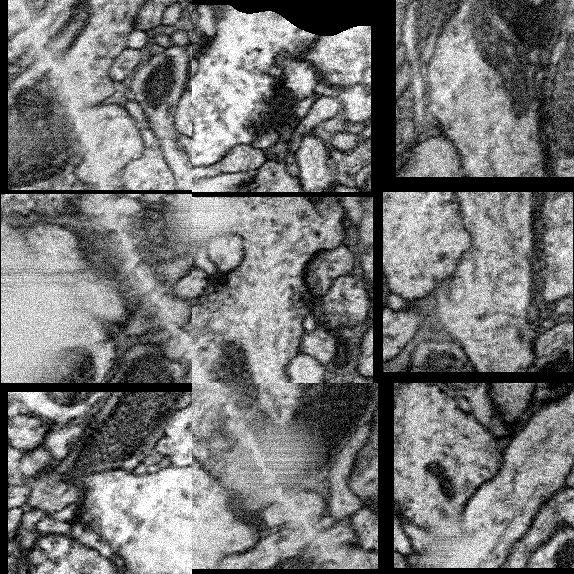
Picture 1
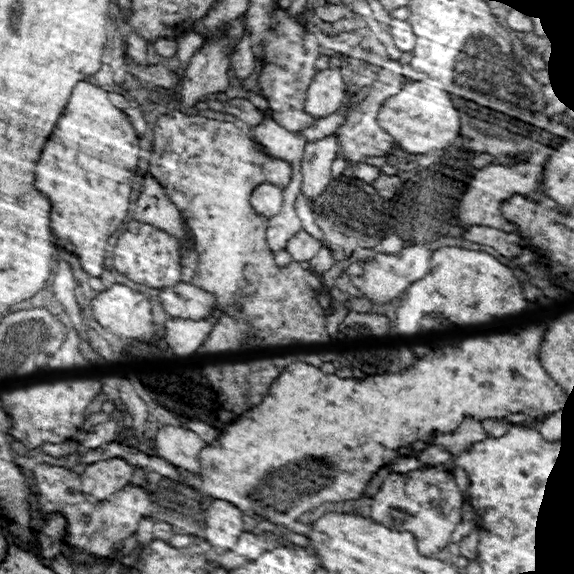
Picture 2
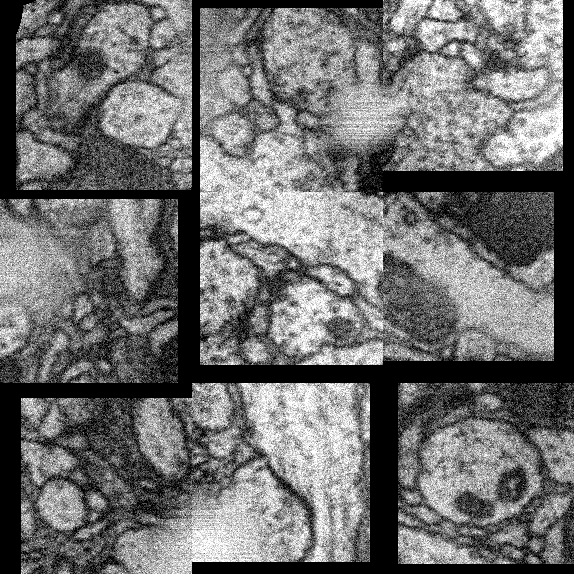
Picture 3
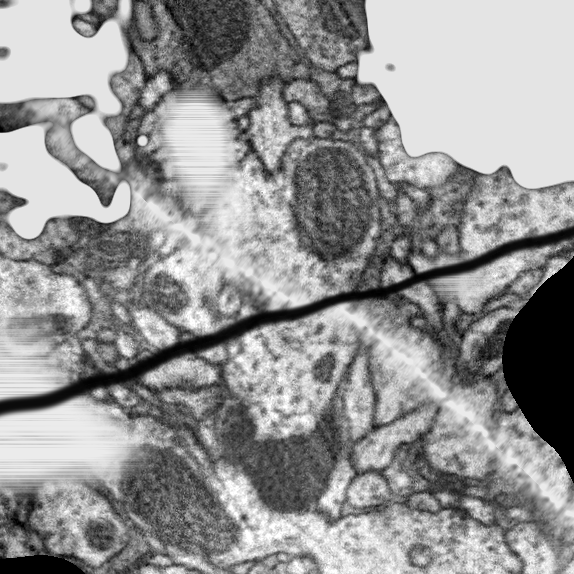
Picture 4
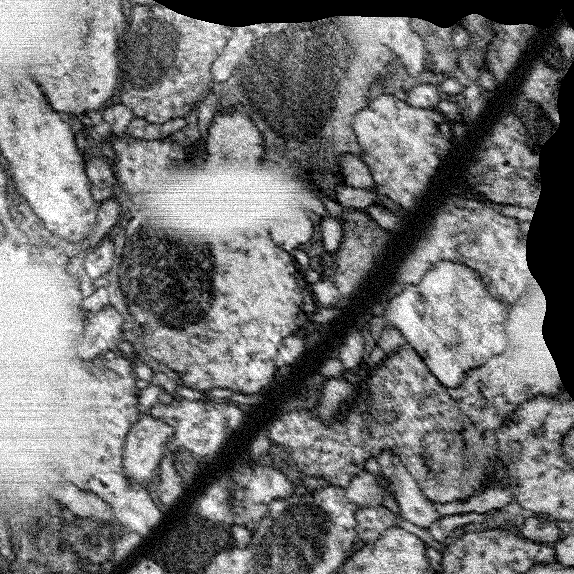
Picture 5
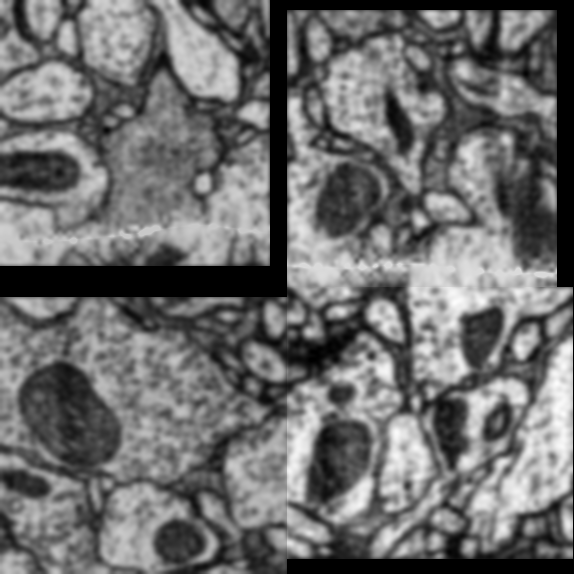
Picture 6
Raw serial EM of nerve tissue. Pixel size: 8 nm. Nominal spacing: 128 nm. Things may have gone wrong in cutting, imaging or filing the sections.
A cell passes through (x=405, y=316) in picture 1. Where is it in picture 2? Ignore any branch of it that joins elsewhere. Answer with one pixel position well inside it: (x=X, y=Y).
(x=120, y=309)

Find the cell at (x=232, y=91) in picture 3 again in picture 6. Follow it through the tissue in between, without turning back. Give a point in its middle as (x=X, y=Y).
(x=386, y=318)

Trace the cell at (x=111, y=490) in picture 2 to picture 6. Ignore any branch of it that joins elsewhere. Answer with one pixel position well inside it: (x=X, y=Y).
(x=409, y=466)

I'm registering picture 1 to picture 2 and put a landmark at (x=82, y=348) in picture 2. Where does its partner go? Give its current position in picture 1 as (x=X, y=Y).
(x=421, y=388)

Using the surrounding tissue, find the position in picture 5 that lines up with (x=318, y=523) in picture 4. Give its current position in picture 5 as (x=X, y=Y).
(x=143, y=571)

